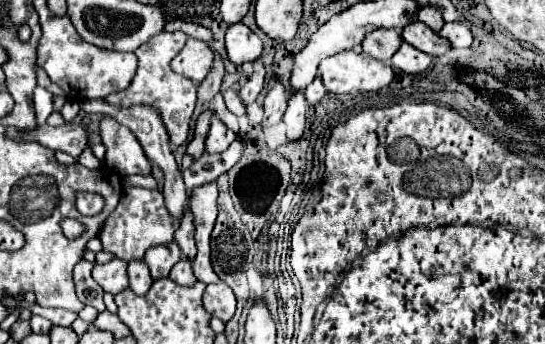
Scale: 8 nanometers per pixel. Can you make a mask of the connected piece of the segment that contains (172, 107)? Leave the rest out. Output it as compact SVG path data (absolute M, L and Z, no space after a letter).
M163 31L161 35L155 35L153 39L149 39L141 47L137 47L135 55L139 59L139 67L137 67L137 73L135 73L131 85L117 95L109 95L109 99L107 99L109 103L119 105L119 107L129 107L129 105L135 105L135 103L155 105L159 109L161 117L163 117L163 123L169 131L171 145L175 149L179 145L183 145L189 137L189 121L191 121L195 101L197 101L197 87L189 79L171 71L171 67L169 67L171 59L183 49L185 41L187 41L187 35L183 31L173 31L173 33Z

